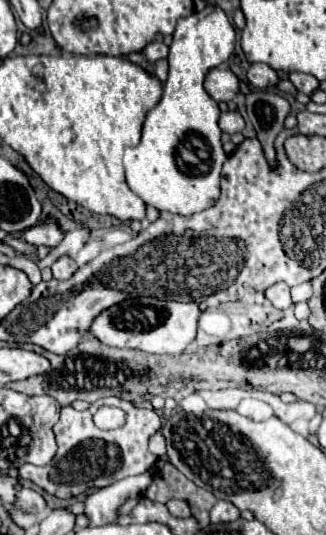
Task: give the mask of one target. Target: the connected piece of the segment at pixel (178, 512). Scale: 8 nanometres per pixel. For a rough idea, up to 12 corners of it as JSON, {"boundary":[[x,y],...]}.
{"boundary":[[169,500],[167,508],[177,518],[189,518],[189,504]]}

